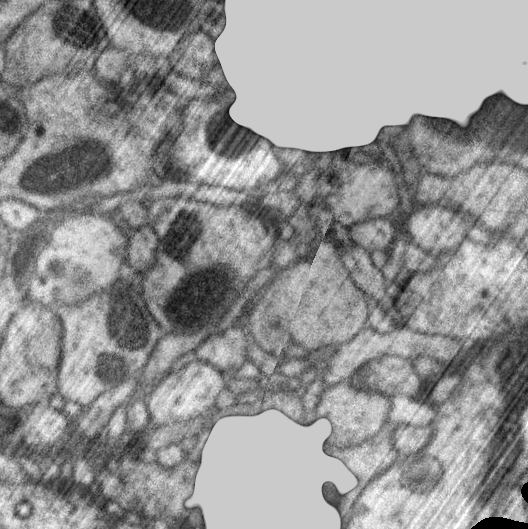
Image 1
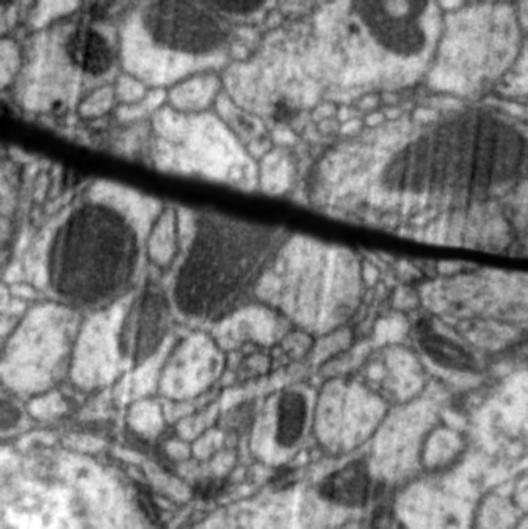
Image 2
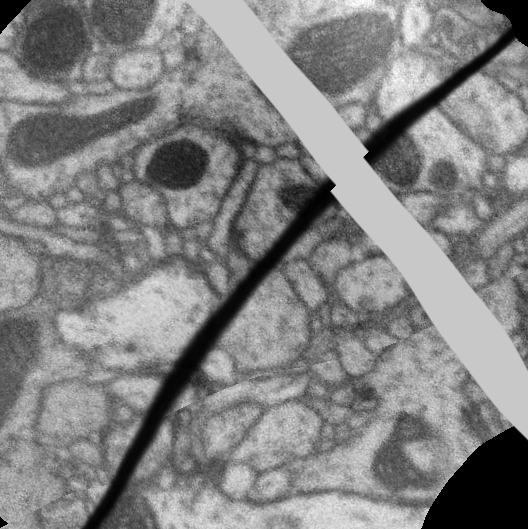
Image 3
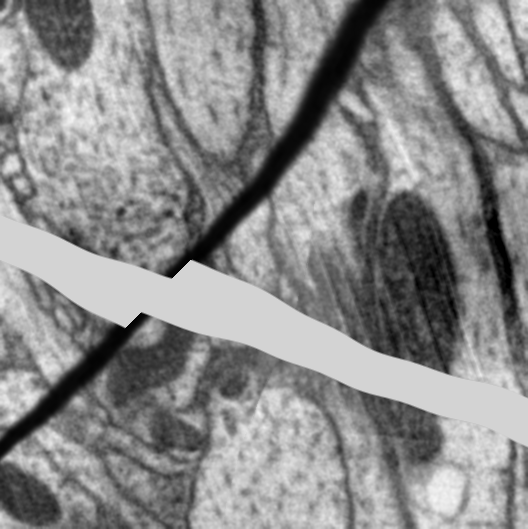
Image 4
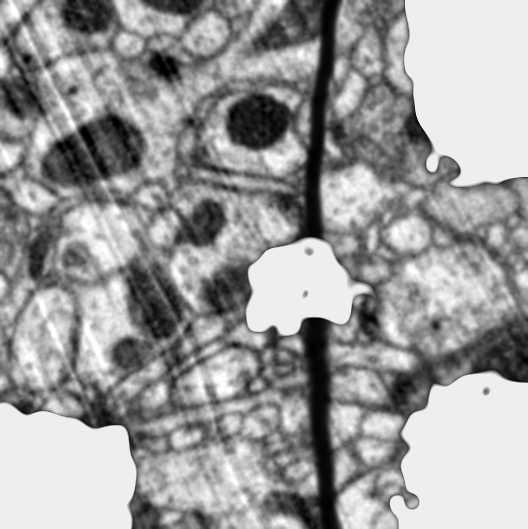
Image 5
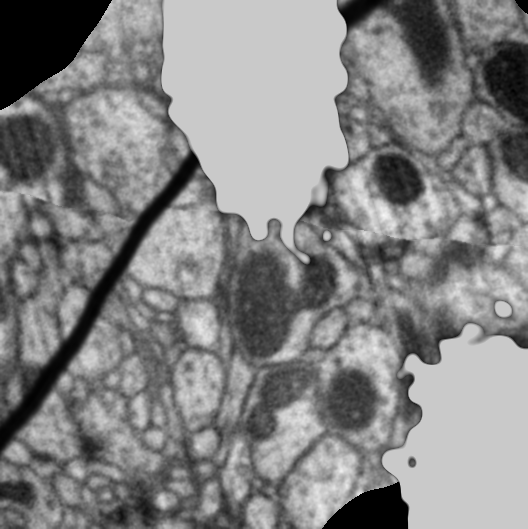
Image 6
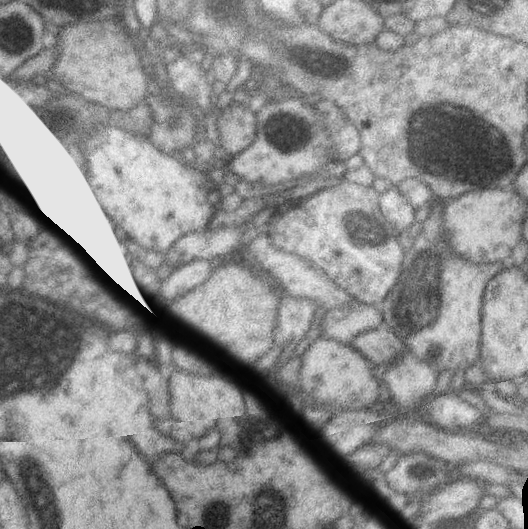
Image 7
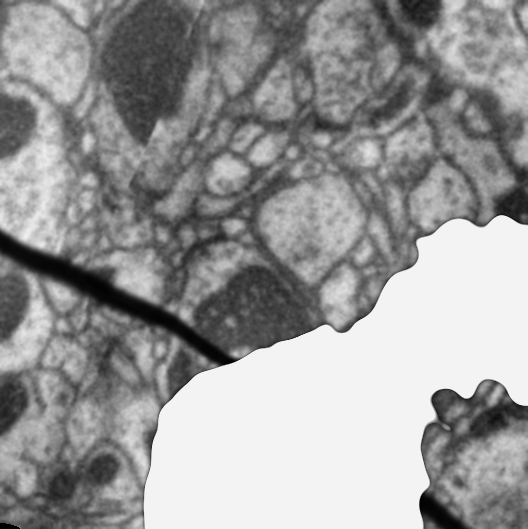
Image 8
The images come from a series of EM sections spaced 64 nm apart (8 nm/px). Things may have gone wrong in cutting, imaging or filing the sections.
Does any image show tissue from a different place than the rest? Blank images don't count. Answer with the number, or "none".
4

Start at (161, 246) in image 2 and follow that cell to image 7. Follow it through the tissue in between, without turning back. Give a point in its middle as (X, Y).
(400, 214)

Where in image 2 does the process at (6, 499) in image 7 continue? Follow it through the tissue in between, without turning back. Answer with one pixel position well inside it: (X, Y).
(497, 516)

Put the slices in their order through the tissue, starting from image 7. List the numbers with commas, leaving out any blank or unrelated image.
7, 3, 5, 1, 6, 8, 2

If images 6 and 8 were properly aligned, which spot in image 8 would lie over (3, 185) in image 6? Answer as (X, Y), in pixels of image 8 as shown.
(455, 22)

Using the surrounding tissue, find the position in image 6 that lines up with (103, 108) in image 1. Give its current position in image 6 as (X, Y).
(471, 266)

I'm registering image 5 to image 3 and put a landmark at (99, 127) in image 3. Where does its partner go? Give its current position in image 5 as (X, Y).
(277, 37)

